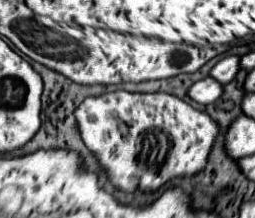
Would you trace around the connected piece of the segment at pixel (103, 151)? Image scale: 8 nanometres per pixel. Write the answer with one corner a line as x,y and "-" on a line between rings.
117,90
97,98
87,98
75,110
75,118
85,146
97,156
109,182
125,192
137,188
149,192
173,178
197,174
205,168
207,152
219,134
217,124
205,112
199,112
181,98
163,92
131,94

